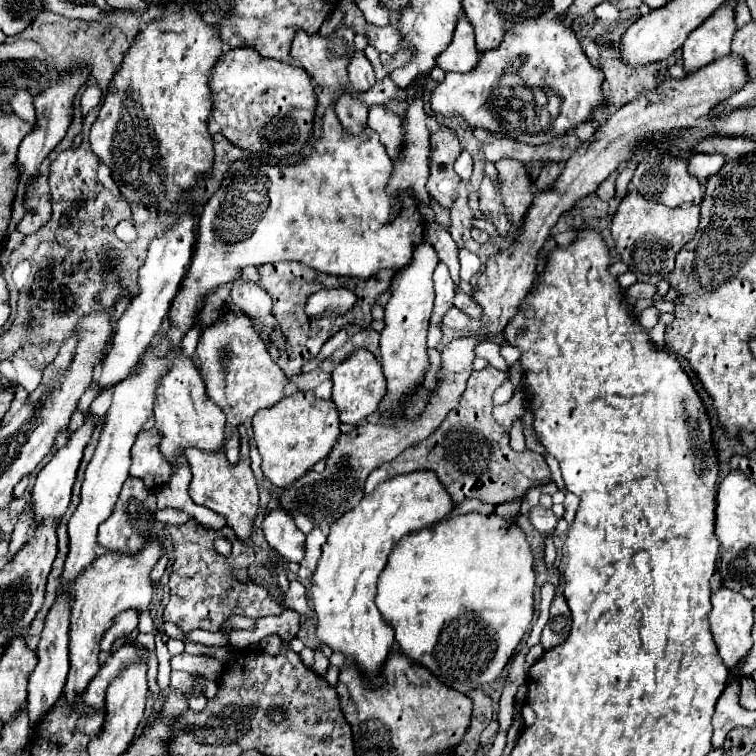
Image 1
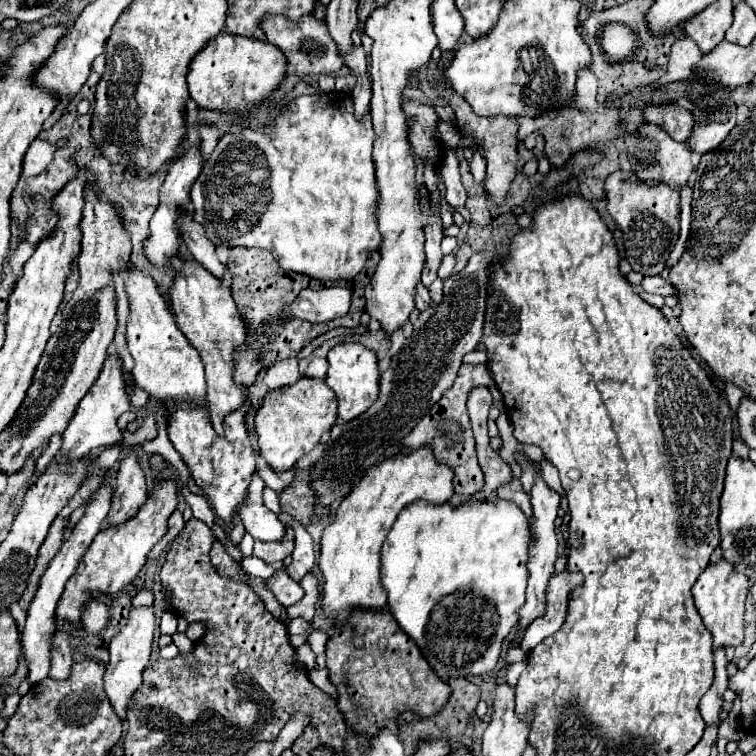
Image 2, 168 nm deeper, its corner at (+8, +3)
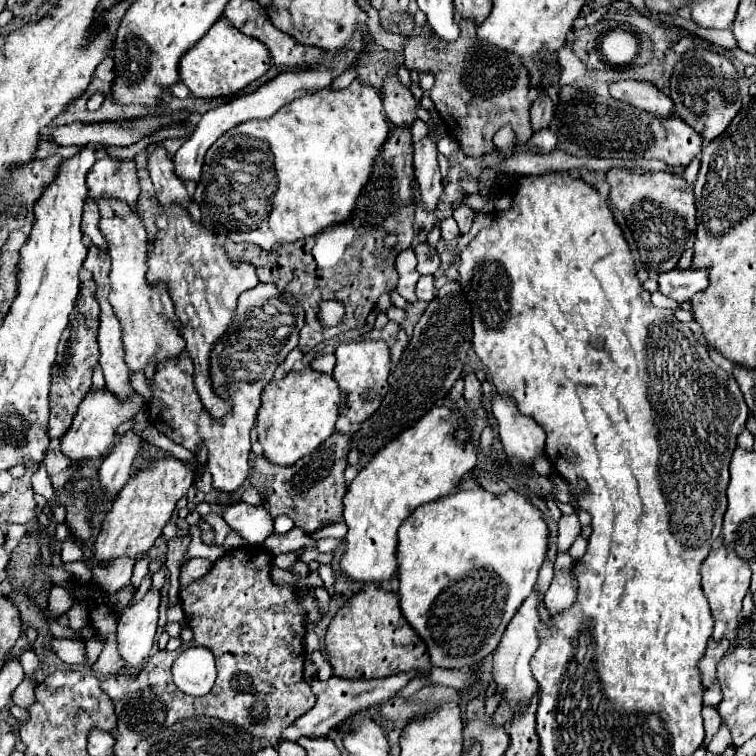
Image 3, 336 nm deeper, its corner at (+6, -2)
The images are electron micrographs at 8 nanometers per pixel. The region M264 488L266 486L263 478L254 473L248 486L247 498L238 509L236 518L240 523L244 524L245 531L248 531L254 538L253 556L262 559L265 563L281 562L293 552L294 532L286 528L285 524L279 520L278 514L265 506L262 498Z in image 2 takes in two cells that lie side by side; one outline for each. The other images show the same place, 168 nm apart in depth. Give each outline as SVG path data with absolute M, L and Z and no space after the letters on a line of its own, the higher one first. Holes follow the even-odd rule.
M254 473L248 486L248 495L245 502L238 509L237 520L244 524L245 531L260 542L281 542L284 540L287 528L278 514L272 512L263 503L265 482L259 474Z
M288 529L284 540L281 542L254 541L253 556L262 559L265 563L281 562L293 552L294 532Z

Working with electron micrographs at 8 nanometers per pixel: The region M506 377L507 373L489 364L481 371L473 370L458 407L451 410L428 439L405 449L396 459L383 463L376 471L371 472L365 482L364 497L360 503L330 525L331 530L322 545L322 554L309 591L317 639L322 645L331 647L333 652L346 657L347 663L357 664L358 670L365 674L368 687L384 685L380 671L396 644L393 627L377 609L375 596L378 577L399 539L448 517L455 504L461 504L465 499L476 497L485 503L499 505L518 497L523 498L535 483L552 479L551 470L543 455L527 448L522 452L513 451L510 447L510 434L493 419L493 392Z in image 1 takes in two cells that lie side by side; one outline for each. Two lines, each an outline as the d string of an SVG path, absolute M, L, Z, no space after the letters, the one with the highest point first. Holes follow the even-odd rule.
M489 364L481 371L473 370L458 407L451 410L428 439L405 449L396 459L371 472L365 482L364 496L394 475L421 470L433 470L456 504L476 497L485 503L499 505L523 498L535 483L550 481L552 473L543 455L527 448L522 452L513 451L510 434L493 419L493 392L506 377L507 373Z
M433 470L413 471L394 475L383 481L371 494L361 498L360 503L352 511L347 511L338 521L330 525L331 530L325 544L322 545L322 554L312 576L309 591L309 600L317 626L317 639L322 645L331 647L333 652L346 657L347 663L357 664L358 670L365 674L368 687L384 685L385 681L380 676L380 671L396 644L393 627L386 622L375 604L378 577L387 564L388 555L404 535L423 530L423 527L448 517L455 504Z

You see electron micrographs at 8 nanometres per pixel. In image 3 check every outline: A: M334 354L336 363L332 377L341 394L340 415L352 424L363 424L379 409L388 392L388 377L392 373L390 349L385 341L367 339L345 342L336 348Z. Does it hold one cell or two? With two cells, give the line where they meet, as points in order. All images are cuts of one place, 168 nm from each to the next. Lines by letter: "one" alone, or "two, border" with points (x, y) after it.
A: one

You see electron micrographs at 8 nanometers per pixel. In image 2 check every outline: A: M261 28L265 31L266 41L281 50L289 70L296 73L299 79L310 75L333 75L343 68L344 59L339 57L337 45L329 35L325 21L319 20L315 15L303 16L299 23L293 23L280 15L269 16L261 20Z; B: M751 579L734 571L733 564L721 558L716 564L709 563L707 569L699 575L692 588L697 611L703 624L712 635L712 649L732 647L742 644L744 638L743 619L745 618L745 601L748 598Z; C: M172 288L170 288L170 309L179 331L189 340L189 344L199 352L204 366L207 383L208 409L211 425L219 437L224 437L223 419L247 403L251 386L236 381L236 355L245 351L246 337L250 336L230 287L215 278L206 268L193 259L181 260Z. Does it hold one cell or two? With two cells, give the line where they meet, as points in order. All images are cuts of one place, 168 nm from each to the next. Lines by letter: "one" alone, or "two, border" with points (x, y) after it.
A: one
B: one
C: one

